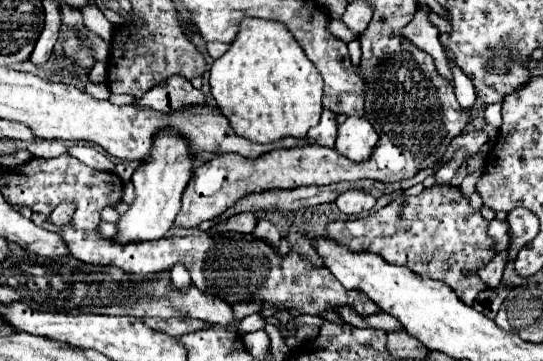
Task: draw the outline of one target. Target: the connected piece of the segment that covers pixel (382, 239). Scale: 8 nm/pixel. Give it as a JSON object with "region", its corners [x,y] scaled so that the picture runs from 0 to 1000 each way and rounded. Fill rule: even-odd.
{"region":[[[821,507],[781,524],[770,546],[733,546],[711,573],[656,612],[615,612],[604,623],[604,662],[641,679],[652,695],[685,695],[722,734],[748,734],[762,756],[807,773],[832,795],[847,834],[869,845],[899,789],[880,767],[855,767],[851,745],[884,745],[913,706],[910,668],[899,651],[899,612],[866,573],[866,551]]]}

